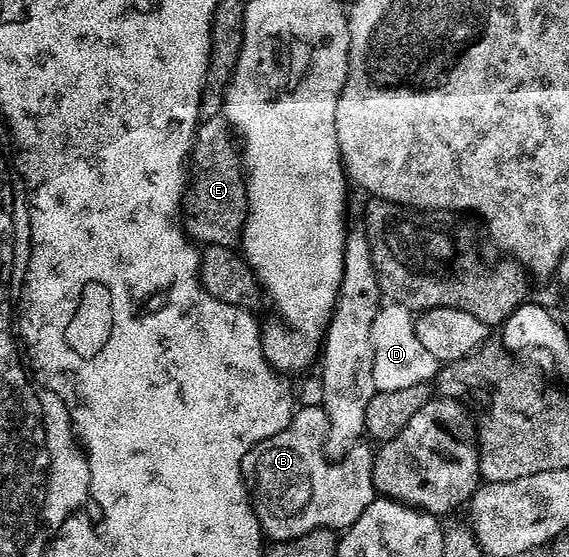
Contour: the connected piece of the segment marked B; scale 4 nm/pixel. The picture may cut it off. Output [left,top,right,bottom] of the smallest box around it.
[241,406,376,541]

